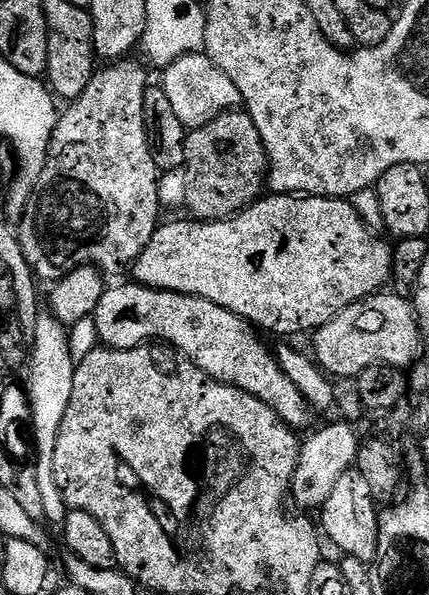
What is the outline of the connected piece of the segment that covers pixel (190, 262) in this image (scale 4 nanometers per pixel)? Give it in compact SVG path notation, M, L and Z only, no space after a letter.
M270 193L231 219L208 223L185 218L179 223L163 222L159 226L150 244L132 264L133 282L158 291L175 291L207 299L236 313L262 333L313 333L332 321L336 313L348 309L348 305L379 294L385 288L382 286L391 282L390 266L394 260L391 244L376 237L360 213L356 213L350 199Z

